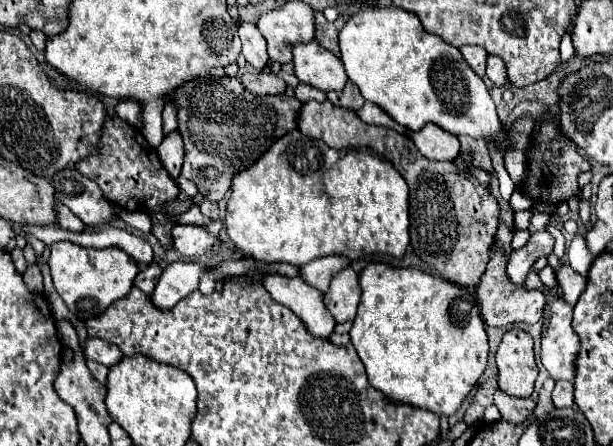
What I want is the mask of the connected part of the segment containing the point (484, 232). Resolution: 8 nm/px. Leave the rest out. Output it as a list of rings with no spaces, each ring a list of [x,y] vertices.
[[[329,100],[325,102],[305,102],[299,112],[297,112],[297,128],[305,134],[305,136],[311,136],[311,138],[319,138],[323,140],[327,146],[331,148],[337,148],[337,150],[355,150],[355,148],[367,148],[375,154],[379,154],[381,158],[389,160],[401,174],[403,178],[407,180],[409,184],[409,220],[411,220],[411,246],[413,246],[413,252],[425,262],[429,264],[439,278],[451,282],[451,284],[457,284],[457,286],[463,286],[463,288],[477,288],[479,286],[479,280],[481,276],[485,274],[485,268],[487,268],[487,262],[489,262],[489,250],[495,242],[495,232],[497,232],[497,226],[499,226],[499,206],[495,202],[495,198],[491,196],[491,192],[481,186],[481,182],[477,178],[473,178],[471,174],[463,174],[463,172],[457,172],[453,162],[433,162],[429,158],[425,158],[415,146],[413,146],[413,140],[403,136],[403,134],[397,134],[389,128],[381,128],[381,126],[369,126],[365,122],[361,122],[357,118],[357,114],[353,110],[347,110],[347,108],[337,108],[333,106]]]

